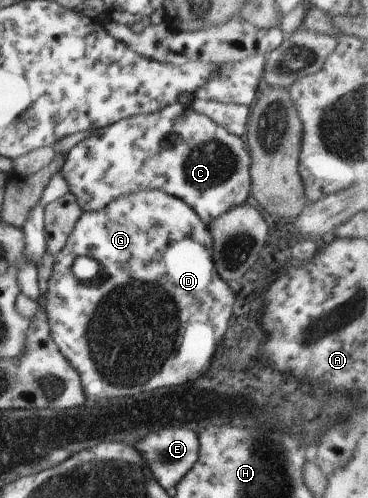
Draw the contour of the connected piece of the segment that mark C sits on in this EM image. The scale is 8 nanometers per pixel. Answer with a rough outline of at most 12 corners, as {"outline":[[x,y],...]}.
{"outline":[[191,104],[70,149],[83,212],[156,189],[208,226],[251,193],[251,158]]}

